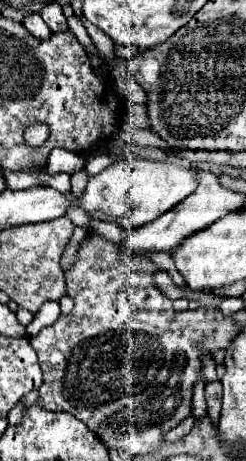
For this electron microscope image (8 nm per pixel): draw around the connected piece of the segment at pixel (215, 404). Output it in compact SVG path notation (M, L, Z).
M207 382L205 386L205 398L207 398L207 412L213 424L219 422L219 410L221 410L221 382Z

